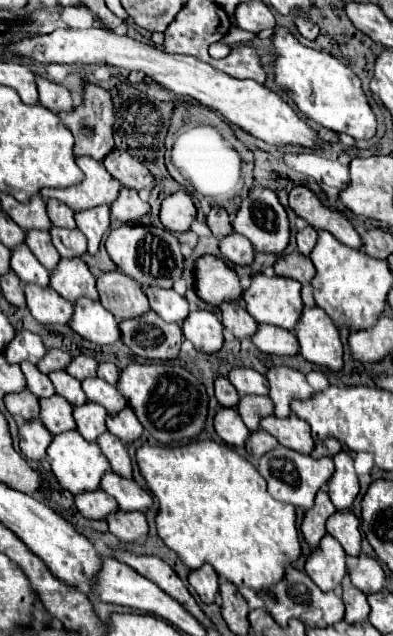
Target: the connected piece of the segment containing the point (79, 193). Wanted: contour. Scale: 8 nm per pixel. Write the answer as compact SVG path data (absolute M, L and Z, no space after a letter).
M76 158L80 170L84 172L84 180L76 186L68 188L42 188L42 198L56 198L68 204L74 212L94 208L100 204L112 204L118 196L120 182L110 176L102 162L94 162L90 158Z

